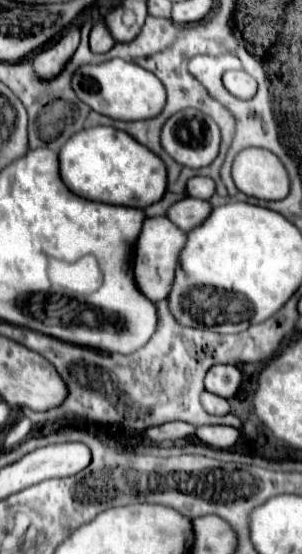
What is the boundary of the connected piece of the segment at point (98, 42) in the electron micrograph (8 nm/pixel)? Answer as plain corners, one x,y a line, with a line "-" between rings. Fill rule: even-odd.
98,22
92,32
90,32
90,50
94,54
104,54
114,46
114,40
110,36
110,32
106,32
104,22

